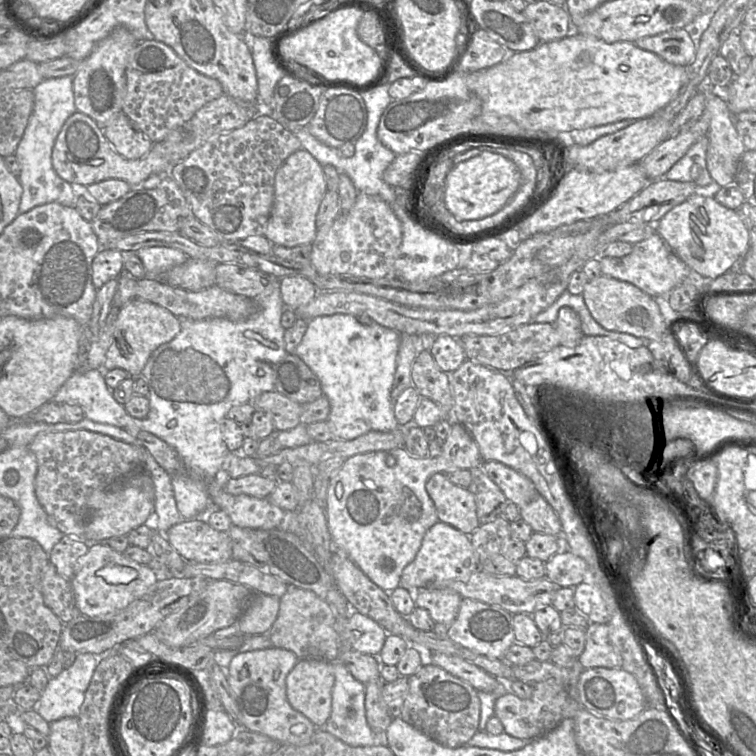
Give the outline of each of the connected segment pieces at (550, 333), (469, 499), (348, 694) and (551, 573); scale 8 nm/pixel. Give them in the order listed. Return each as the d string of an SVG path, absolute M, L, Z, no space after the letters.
M562 307L552 323L529 322L511 331L496 335L465 335L460 340L466 359L495 371L511 373L556 346L575 347L584 337L578 313L570 307Z
M443 473L432 475L426 483L439 521L470 536L480 523L474 495L467 489L451 483Z
M340 661L331 663L333 663L335 676L332 690L331 714L326 723L319 729L325 730L353 747L385 745L384 735L376 735L366 720L365 684L356 680Z
M560 550L545 562L545 576L559 587L574 588L588 579L588 565L581 557Z

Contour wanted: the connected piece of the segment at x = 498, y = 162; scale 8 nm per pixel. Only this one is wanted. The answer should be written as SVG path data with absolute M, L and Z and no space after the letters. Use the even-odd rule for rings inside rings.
M483 151L463 159L447 174L444 201L447 209L459 220L478 220L498 212L515 194L520 185L520 170L507 157Z

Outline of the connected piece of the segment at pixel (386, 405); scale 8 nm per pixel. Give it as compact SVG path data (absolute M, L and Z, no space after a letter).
M350 314L318 316L308 321L307 330L294 354L300 357L318 377L323 395L331 405L328 417L336 440L354 440L368 432L393 432L401 428L394 415L391 390L396 372L400 333L378 323L363 325Z

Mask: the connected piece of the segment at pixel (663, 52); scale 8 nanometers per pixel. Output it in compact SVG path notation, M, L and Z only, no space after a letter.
M672 29L634 42L639 48L653 52L670 64L688 66L696 54L696 43L684 29Z

